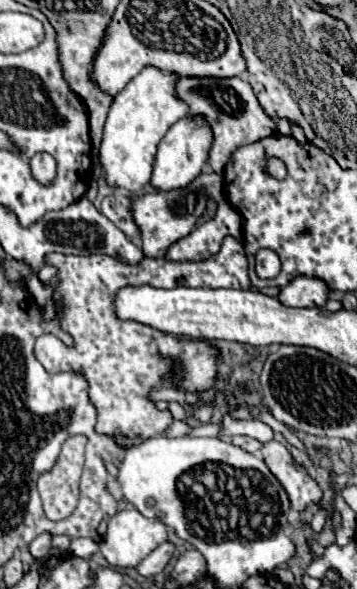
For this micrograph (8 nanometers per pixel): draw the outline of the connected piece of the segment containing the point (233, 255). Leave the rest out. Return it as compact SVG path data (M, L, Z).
M231 235L223 239L217 255L211 255L199 263L173 263L167 259L145 257L137 265L121 263L109 255L47 255L47 263L59 269L59 287L55 293L57 317L61 327L73 337L73 345L67 347L53 335L41 335L35 343L35 357L49 373L79 373L89 383L89 401L97 409L95 431L109 435L121 447L133 447L145 439L163 435L173 423L169 411L159 411L153 401L147 399L151 391L163 387L169 373L175 373L179 365L179 387L193 393L203 393L215 385L217 355L219 349L207 341L189 341L161 333L149 325L137 321L121 321L115 315L113 299L121 287L127 285L151 285L159 289L173 287L209 287L209 289L249 289L247 257L243 243Z

